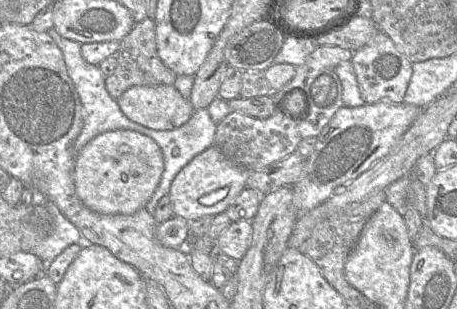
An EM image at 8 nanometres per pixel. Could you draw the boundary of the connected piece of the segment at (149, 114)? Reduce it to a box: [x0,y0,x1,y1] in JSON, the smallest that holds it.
[117,85,195,130]

